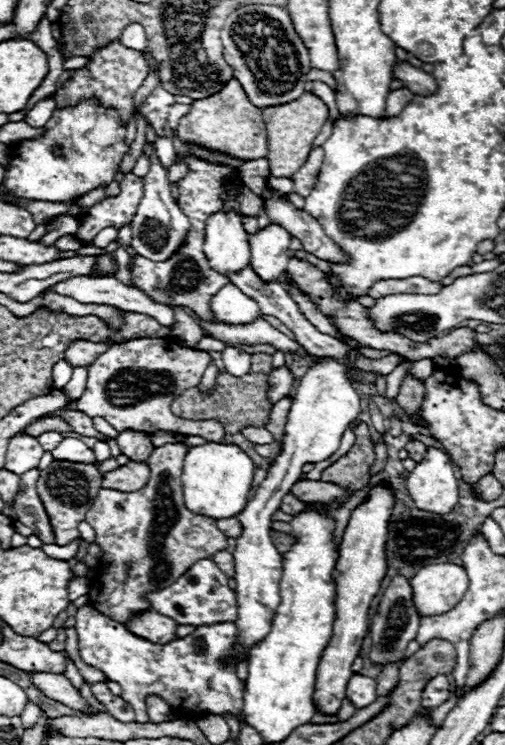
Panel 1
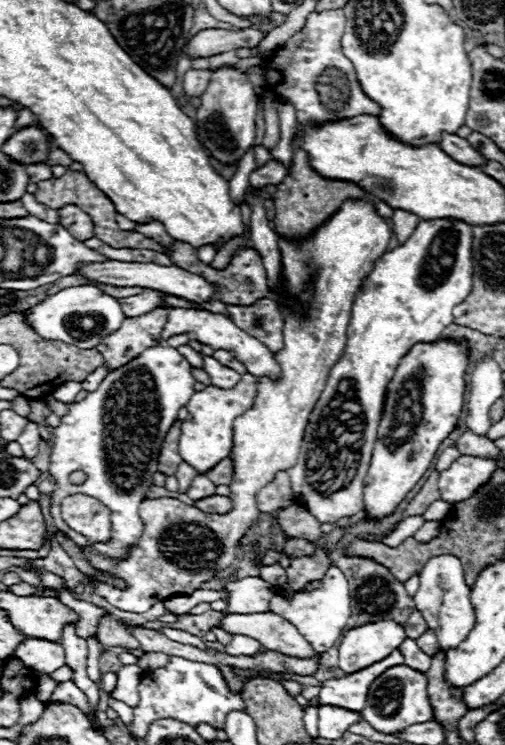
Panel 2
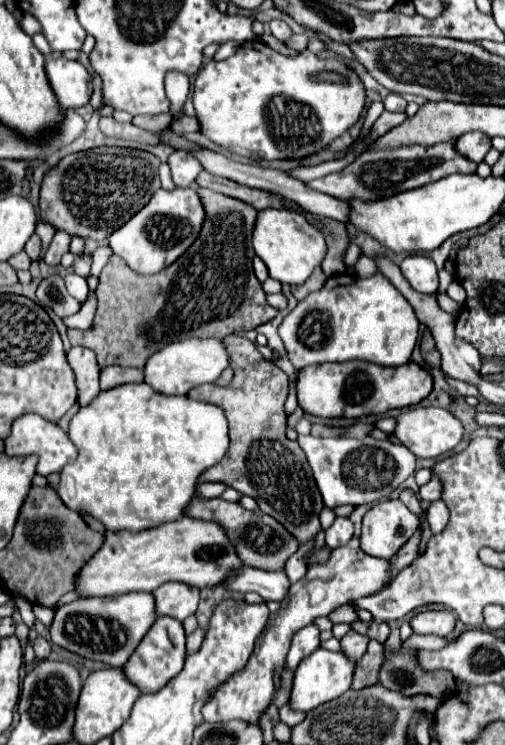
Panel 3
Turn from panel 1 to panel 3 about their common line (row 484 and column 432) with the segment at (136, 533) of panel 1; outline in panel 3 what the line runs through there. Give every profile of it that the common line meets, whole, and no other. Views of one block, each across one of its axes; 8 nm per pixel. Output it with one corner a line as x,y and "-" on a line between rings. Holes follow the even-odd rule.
456,140
438,142
434,146
400,146
400,148
388,148
388,150
366,150
356,158
350,166
346,166
342,172
328,174
324,178
308,182
310,188
316,188
318,192
336,196
340,200
362,200
362,202
374,202
382,200
406,190
420,188
428,182
436,182
440,178
446,178
450,174
472,174
476,172
476,162
468,160
456,150

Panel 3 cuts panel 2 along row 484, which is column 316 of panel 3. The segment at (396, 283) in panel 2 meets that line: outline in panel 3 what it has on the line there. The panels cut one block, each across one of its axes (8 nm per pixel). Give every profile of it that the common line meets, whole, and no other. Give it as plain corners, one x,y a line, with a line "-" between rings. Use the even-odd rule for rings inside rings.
380,272
370,278
356,278
350,274
330,276
322,290
306,296
284,318
280,338
288,350
288,358
296,370
322,364
366,360
380,366
402,366
418,340
420,322
414,308

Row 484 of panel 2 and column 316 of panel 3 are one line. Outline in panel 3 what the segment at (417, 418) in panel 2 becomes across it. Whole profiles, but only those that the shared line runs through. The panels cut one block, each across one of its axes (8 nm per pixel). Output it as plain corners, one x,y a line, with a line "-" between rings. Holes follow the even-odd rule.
348,360
316,364
298,372
298,404
304,408
304,412
322,418
360,418
368,414
384,414
392,408
414,406
430,392
432,376
414,362
406,362
398,368
388,368
372,362

